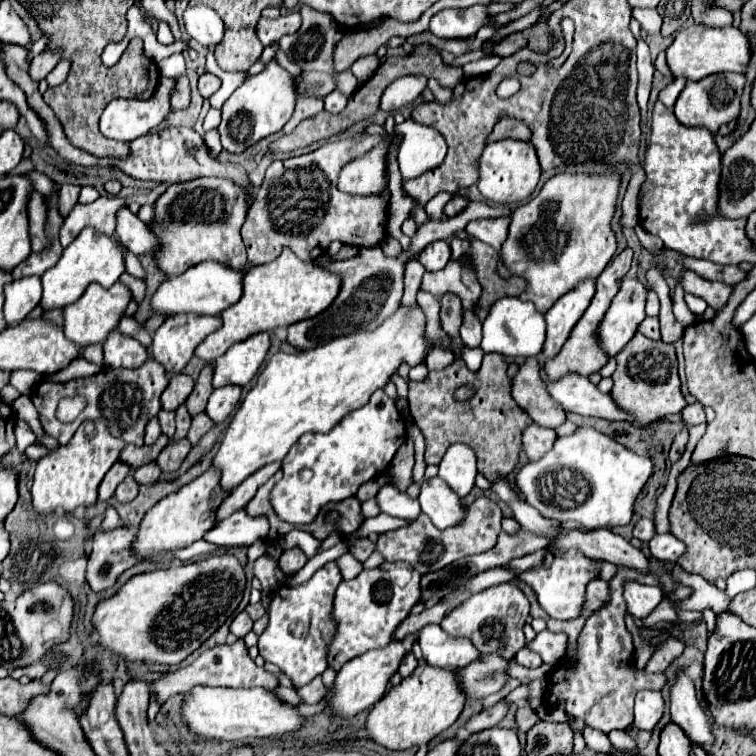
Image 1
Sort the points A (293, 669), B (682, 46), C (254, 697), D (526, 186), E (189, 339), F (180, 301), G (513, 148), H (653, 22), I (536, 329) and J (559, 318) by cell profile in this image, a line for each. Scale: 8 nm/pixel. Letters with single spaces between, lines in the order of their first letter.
A
B
C
D G
E
F
H
I
J

